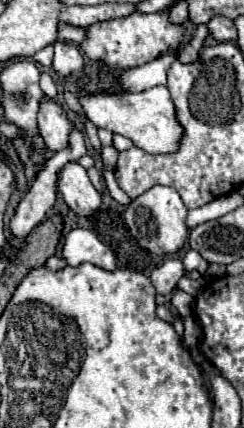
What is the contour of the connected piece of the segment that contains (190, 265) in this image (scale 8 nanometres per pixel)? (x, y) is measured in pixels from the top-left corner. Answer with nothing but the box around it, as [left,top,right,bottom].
[182,250,209,275]

